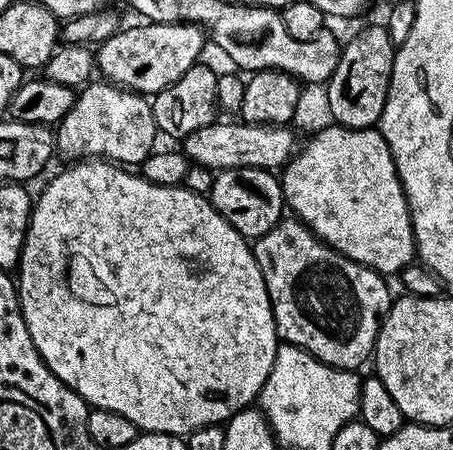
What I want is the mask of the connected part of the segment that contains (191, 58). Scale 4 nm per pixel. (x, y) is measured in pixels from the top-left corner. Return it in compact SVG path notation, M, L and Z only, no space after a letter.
M140 22L137 28L121 27L120 31L99 45L98 48L98 72L105 81L110 84L117 84L119 88L128 88L132 92L141 94L155 94L161 92L166 86L178 82L190 66L194 66L200 59L200 51L206 44L205 29L195 24L150 24Z

